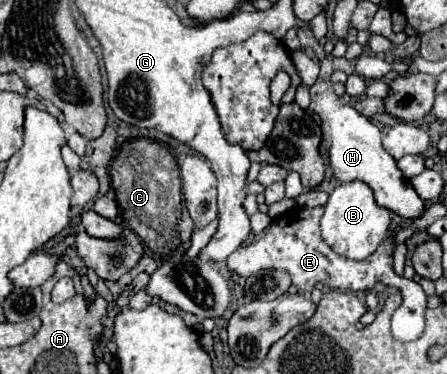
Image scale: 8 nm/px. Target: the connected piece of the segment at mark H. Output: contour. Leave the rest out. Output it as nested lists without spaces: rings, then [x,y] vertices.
[[[318,77],[318,107],[308,107],[310,113],[320,117],[322,143],[328,147],[328,161],[334,171],[334,177],[342,183],[346,181],[364,181],[374,191],[374,199],[378,205],[398,213],[406,219],[416,219],[424,213],[424,201],[412,189],[412,185],[402,177],[402,171],[396,165],[396,159],[390,157],[382,147],[382,131],[364,117],[352,105],[342,105],[340,99],[334,99],[336,93],[332,89],[332,81],[326,77]]]

